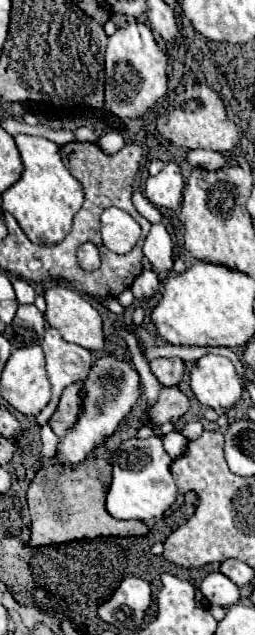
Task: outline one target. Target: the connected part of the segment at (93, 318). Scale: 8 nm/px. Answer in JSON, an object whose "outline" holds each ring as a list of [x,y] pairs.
{"outline":[[[55,284],[45,290],[45,302],[47,302],[47,310],[45,310],[47,322],[53,328],[57,328],[61,332],[61,336],[65,336],[65,340],[69,340],[73,344],[81,344],[83,348],[89,348],[89,350],[105,348],[105,352],[107,351],[105,340],[103,340],[103,330],[101,330],[101,316],[83,294],[71,290],[69,286]]]}

